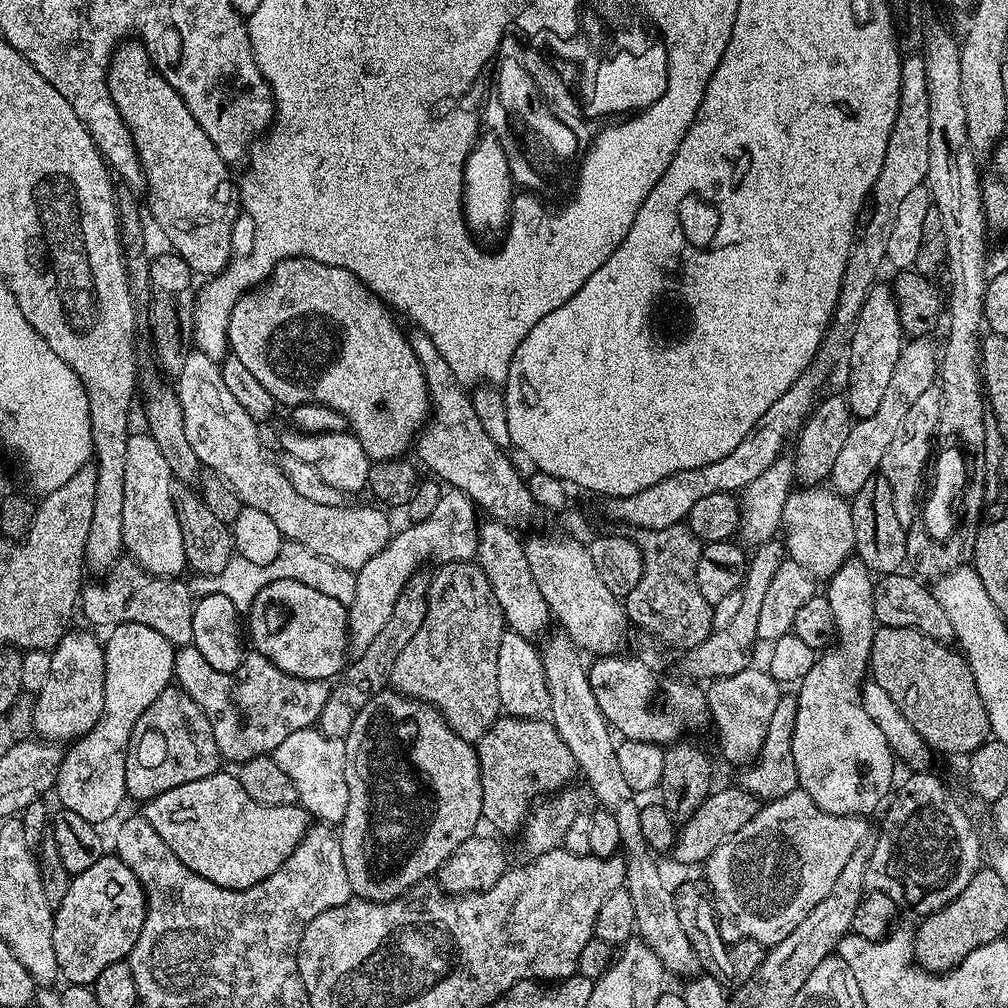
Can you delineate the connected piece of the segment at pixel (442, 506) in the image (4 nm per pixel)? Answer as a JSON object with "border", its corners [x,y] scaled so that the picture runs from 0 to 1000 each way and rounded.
{"border":[[[445,483],[438,487],[435,494],[435,503],[431,510],[422,516],[406,519],[392,529],[385,541],[367,554],[363,562],[353,567],[353,580],[351,581],[351,597],[344,599],[345,605],[345,645],[350,652],[358,651],[367,641],[368,635],[383,621],[387,608],[391,605],[391,597],[395,597],[395,589],[407,577],[413,567],[418,566],[421,555],[428,548],[433,548],[437,560],[446,560],[454,556],[468,556],[472,550],[474,535],[474,505],[458,486]]]}

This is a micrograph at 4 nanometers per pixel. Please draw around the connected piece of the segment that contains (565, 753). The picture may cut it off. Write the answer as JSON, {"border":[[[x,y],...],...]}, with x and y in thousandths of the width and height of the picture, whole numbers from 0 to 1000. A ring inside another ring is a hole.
{"border":[[[497,709],[482,724],[480,731],[471,739],[471,744],[478,778],[478,811],[496,825],[515,826],[533,792],[563,783],[566,779],[563,777],[573,770],[571,753],[569,748],[565,748],[565,740],[558,736],[554,724],[544,712],[527,714],[517,710]]]}

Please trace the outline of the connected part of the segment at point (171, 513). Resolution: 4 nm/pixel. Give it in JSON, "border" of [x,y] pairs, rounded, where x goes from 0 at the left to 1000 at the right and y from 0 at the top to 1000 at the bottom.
{"border":[[[139,427],[139,430],[128,432],[125,438],[125,482],[121,486],[121,534],[123,535],[123,543],[126,551],[134,556],[140,563],[143,563],[151,571],[165,571],[168,573],[175,573],[180,570],[179,566],[184,566],[187,555],[185,554],[185,546],[181,538],[181,522],[177,522],[177,510],[173,502],[173,494],[171,493],[171,467],[169,461],[165,459],[165,453],[161,451],[161,446],[157,446],[157,438],[153,438],[153,435],[148,433],[146,428]]]}

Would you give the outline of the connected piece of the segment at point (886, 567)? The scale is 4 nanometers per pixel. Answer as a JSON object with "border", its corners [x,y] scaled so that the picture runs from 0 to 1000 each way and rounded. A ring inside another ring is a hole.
{"border":[[[866,474],[851,486],[843,496],[845,517],[847,518],[847,552],[861,563],[866,569],[884,569],[892,567],[902,555],[902,525],[891,518],[891,506],[887,506],[887,490],[883,478],[876,474]]]}

